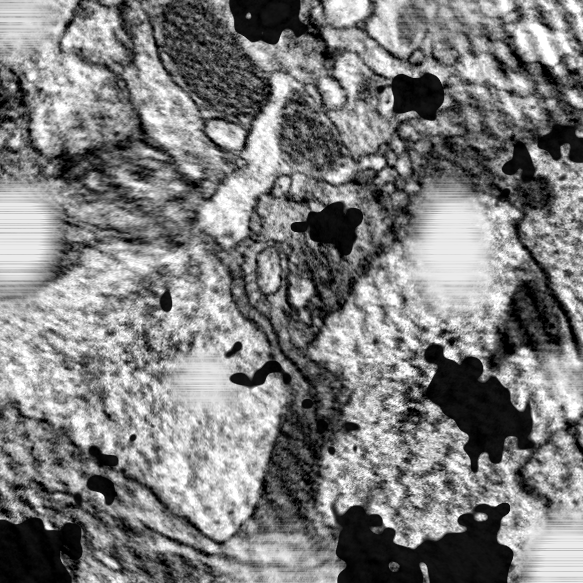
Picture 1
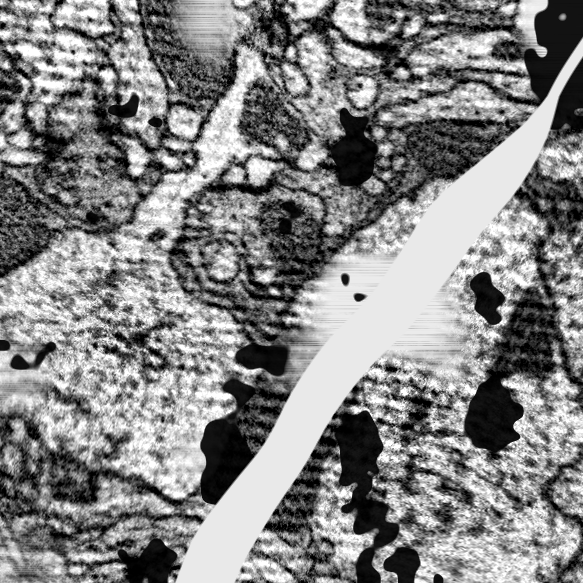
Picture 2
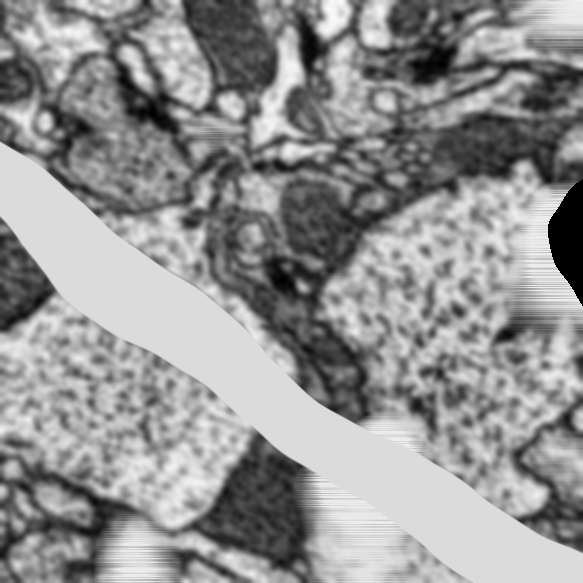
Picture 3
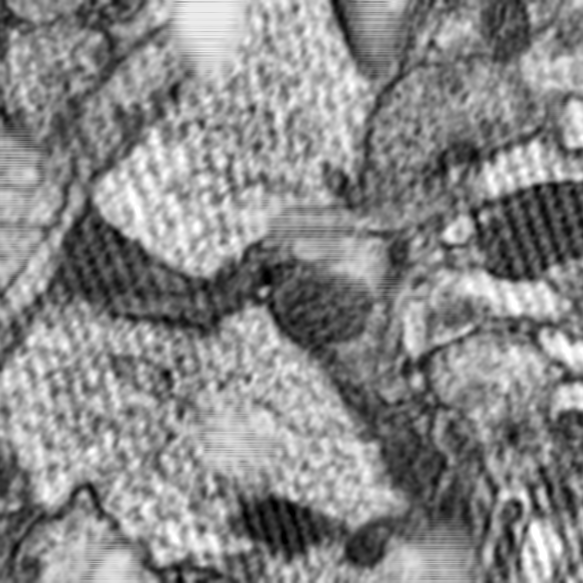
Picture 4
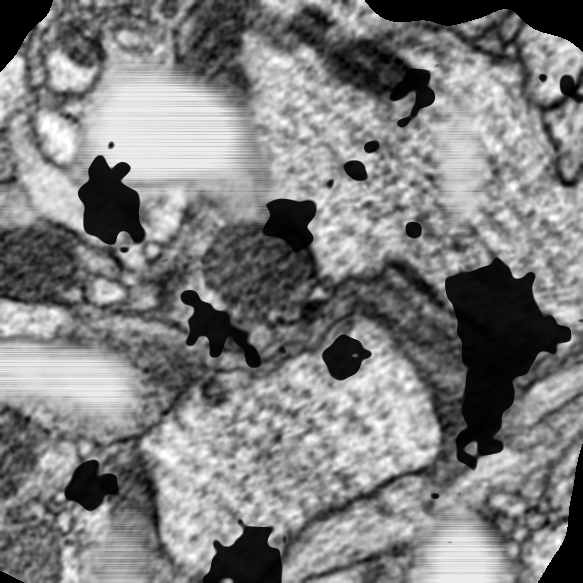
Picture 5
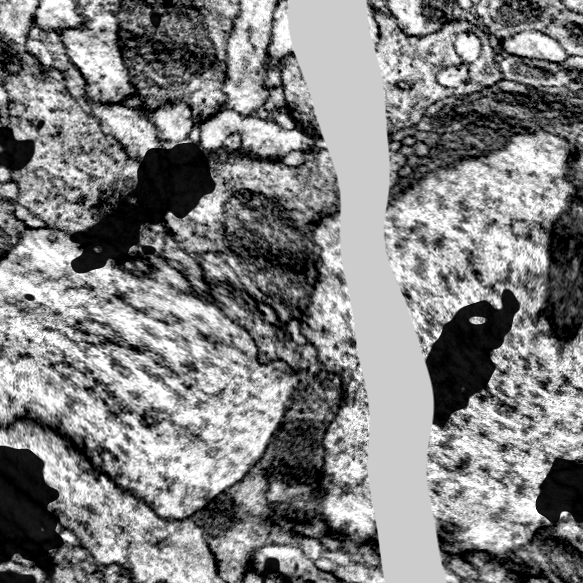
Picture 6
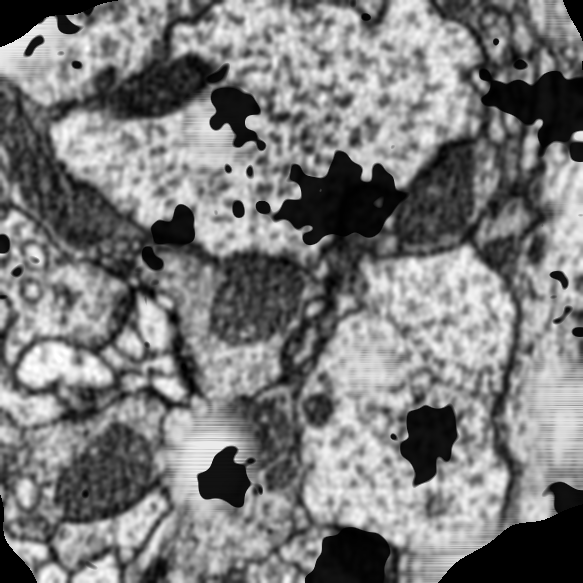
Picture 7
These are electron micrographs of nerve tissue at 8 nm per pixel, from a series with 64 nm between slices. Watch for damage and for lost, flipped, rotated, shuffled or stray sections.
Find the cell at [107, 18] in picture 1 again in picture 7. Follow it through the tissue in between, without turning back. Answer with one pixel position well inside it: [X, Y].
[102, 573]

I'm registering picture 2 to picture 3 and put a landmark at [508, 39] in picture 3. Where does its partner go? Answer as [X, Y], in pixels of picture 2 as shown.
[467, 49]

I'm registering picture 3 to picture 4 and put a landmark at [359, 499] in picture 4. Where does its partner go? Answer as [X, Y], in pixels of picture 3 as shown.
[528, 195]

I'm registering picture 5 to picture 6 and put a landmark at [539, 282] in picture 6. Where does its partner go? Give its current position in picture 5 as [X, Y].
[357, 93]

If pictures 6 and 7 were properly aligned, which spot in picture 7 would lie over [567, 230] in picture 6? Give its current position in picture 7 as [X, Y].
[153, 98]

